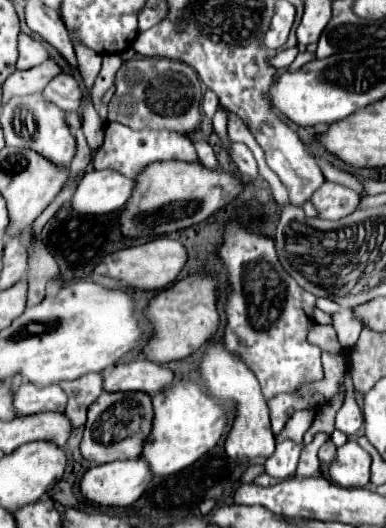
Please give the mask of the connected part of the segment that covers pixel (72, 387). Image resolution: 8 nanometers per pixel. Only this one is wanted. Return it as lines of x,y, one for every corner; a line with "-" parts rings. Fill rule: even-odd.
85,374
83,378
77,380
63,380
59,384
67,396
67,408
65,408
65,416
71,422
73,432
83,428
85,424
85,414
87,414
87,406
99,398
99,394
103,392
101,388
101,374

